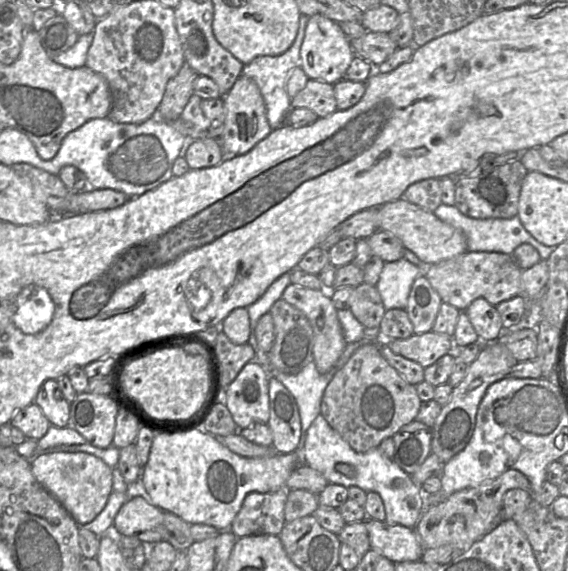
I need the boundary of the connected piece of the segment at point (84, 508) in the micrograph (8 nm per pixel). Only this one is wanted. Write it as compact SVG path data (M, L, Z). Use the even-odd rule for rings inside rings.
M52 452L29 459L37 481L69 512L79 526L91 522L105 507L113 491L112 468L86 452Z

